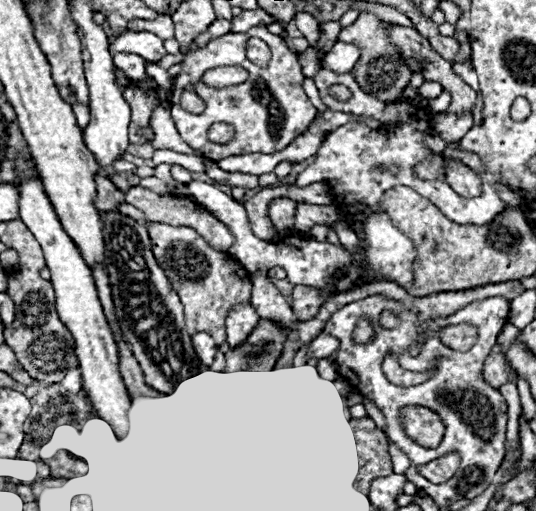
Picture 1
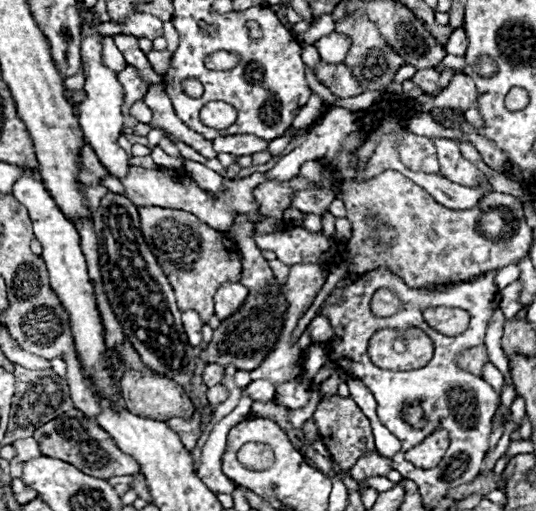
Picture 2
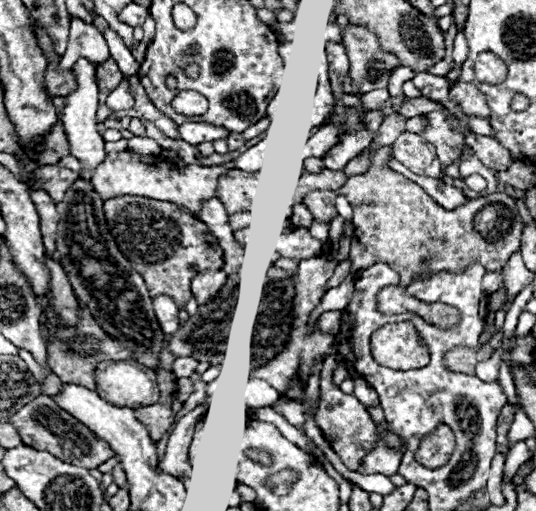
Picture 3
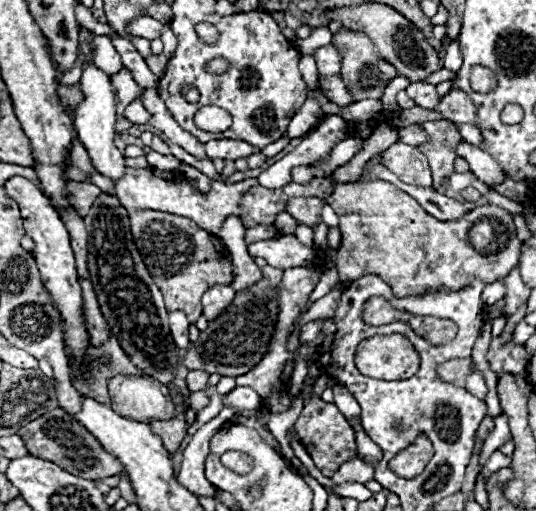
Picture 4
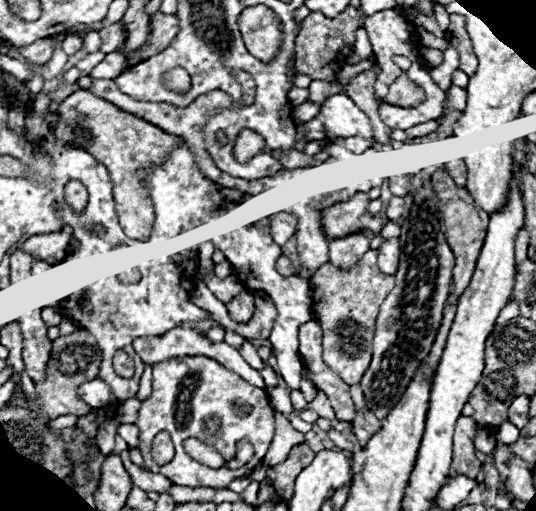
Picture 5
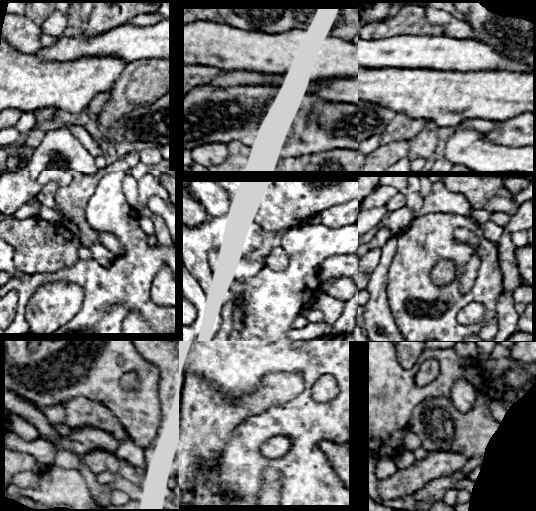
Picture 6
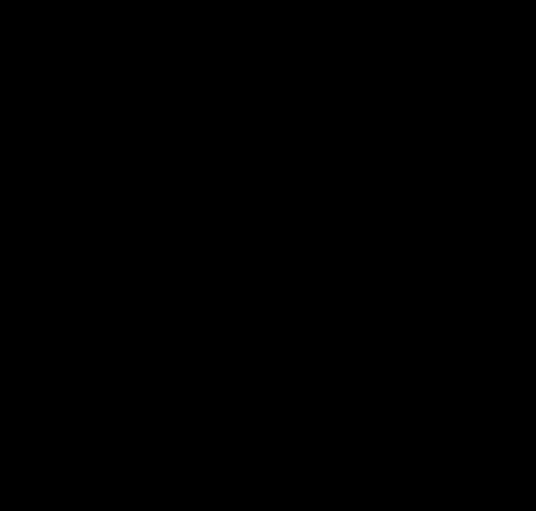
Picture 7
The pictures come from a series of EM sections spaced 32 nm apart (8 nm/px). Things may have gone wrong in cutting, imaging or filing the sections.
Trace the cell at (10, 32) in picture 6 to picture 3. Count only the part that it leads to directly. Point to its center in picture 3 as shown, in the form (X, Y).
(120, 503)

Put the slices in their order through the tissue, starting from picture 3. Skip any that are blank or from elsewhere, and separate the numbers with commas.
3, 4, 2, 1, 5, 6

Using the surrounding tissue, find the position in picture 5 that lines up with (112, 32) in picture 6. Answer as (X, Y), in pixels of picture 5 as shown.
(522, 205)

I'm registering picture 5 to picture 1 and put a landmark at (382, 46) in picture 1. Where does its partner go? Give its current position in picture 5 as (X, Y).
(60, 378)

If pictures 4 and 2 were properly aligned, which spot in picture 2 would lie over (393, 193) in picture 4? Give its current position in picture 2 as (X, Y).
(401, 182)

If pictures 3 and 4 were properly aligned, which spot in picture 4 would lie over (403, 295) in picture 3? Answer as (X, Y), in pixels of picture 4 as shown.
(394, 305)

